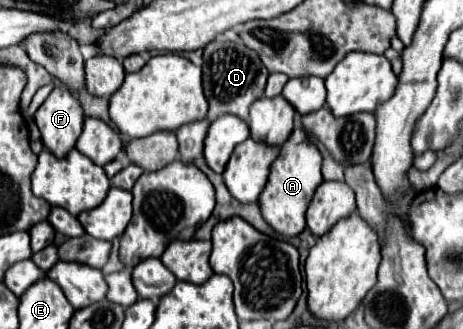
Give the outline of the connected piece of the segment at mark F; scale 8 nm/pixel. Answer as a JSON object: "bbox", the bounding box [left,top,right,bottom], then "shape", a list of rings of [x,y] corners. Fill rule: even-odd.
{"bbox":[34,87,84,157],"shape":[[[54,87],[34,113],[34,121],[40,129],[44,147],[56,157],[64,157],[82,133],[84,109],[66,87]]]}

